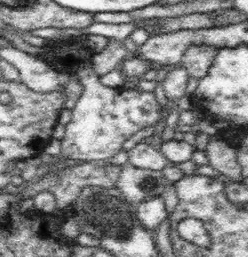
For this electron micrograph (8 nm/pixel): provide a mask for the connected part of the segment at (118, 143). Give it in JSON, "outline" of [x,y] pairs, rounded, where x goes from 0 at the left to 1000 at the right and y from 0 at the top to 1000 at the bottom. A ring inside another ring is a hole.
{"outline":[[[371,257],[327,265],[302,288],[335,350],[290,420],[286,467],[262,486],[262,525],[238,553],[242,607],[286,634],[411,630],[468,607],[504,545],[649,467],[657,424],[641,420],[617,358],[431,339],[399,315]]]}

